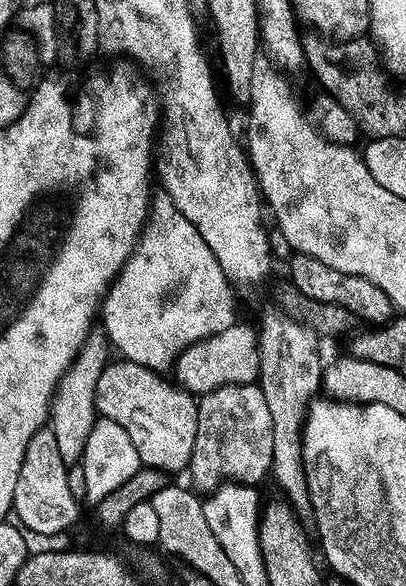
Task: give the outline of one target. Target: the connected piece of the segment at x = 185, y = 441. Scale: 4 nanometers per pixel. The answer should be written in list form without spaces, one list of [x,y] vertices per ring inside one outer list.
[[[127,361],[109,362],[98,377],[96,410],[126,429],[141,464],[153,471],[183,472],[192,460],[200,413],[195,398],[163,374]]]

